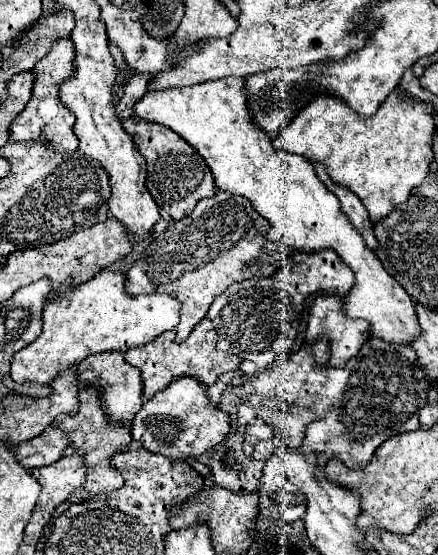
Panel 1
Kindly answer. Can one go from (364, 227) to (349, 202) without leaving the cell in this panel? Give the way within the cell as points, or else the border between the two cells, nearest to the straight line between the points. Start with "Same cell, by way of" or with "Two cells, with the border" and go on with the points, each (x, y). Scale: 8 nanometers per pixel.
Same cell, by way of (347, 209)

